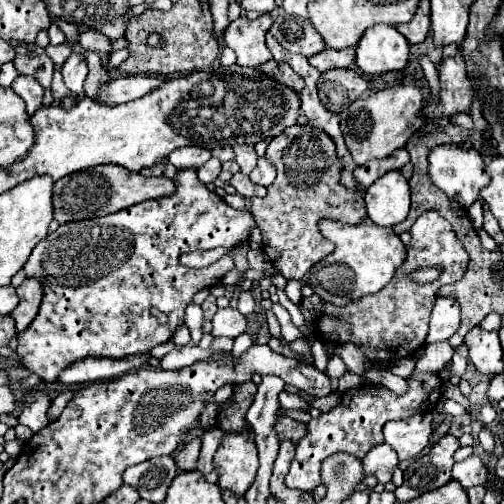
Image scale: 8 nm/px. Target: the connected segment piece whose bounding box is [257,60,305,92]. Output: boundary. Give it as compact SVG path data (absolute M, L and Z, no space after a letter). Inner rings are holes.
M269 60L267 64L261 64L257 70L261 70L261 74L271 76L271 78L275 78L277 82L281 82L281 84L285 84L285 86L291 86L291 90L301 92L303 86L305 86L303 78L301 78L299 74L295 74L287 62Z

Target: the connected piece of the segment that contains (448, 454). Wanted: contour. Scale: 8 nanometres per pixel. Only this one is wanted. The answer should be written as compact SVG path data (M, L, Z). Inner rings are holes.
M453 434L443 436L427 456L419 456L405 472L405 482L395 490L397 498L417 498L425 492L441 488L451 480L453 454L459 440Z

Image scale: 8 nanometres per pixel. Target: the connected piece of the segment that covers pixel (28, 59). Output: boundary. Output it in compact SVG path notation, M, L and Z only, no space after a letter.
M43 54L43 56L17 56L13 60L13 64L15 64L19 74L35 76L37 82L45 90L51 88L51 78L53 78L55 68L53 68L53 62L51 62L51 58L47 54Z

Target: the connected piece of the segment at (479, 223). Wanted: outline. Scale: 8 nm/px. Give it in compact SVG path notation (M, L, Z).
M478 200L476 201L467 211L469 214L469 218L473 224L473 227L476 231L482 229L484 217L483 217L483 209L482 203Z

